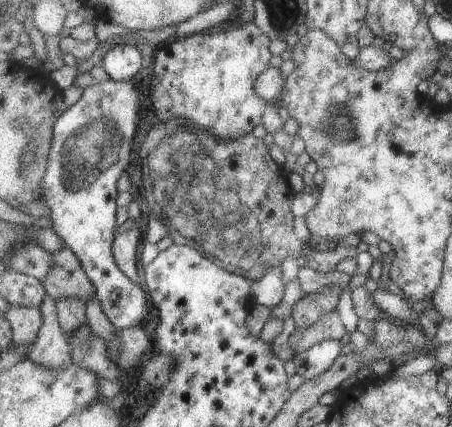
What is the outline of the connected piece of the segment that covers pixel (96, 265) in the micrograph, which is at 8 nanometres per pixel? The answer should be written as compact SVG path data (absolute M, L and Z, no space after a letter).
M110 78L87 85L80 101L55 124L48 168L40 185L40 200L50 207L51 230L80 259L96 287L96 298L116 331L143 326L150 311L149 291L128 278L113 251L119 227L118 179L130 165L130 149L144 101L144 91L132 81Z

